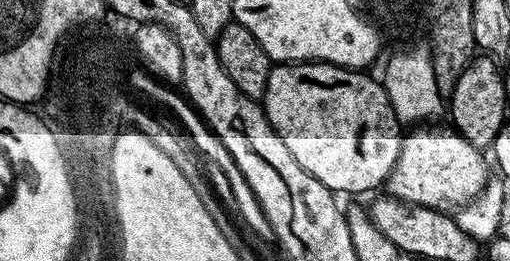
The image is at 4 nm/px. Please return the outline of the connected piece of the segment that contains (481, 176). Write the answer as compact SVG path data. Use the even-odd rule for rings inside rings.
M416 127L413 133L405 132L400 143L398 163L386 182L386 193L389 197L397 197L406 203L425 205L431 209L444 209L448 205L463 206L474 201L490 180L488 165L484 162L485 154L471 145L455 128L428 129L432 127Z

